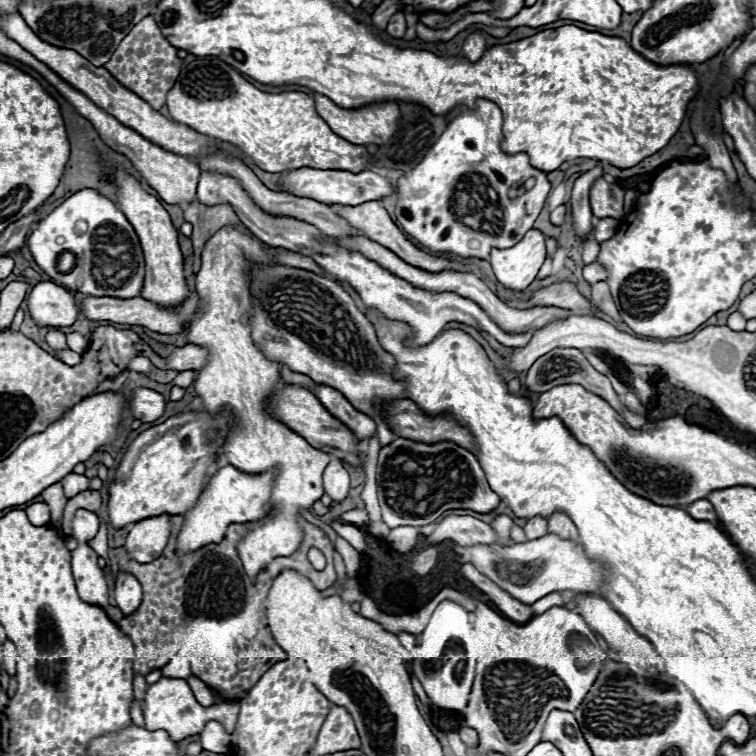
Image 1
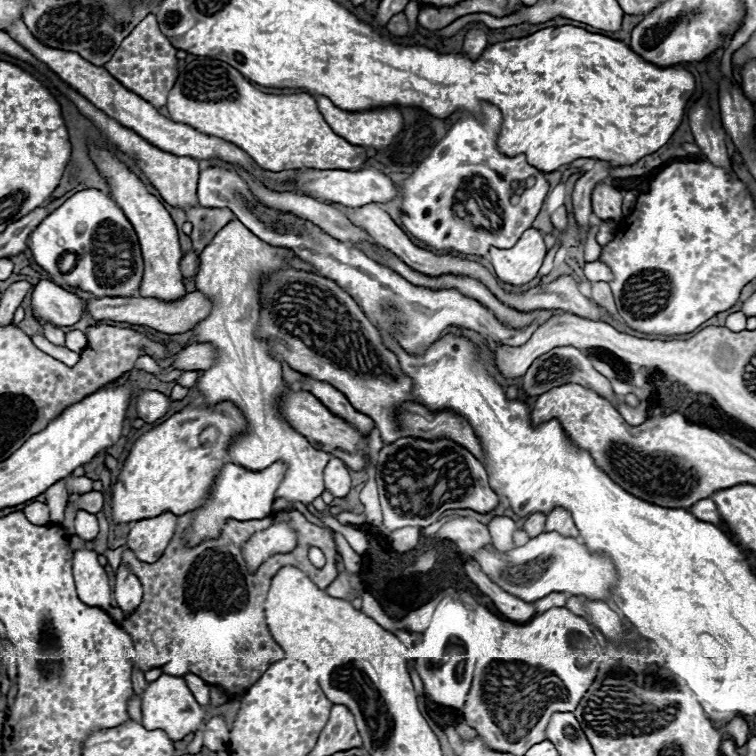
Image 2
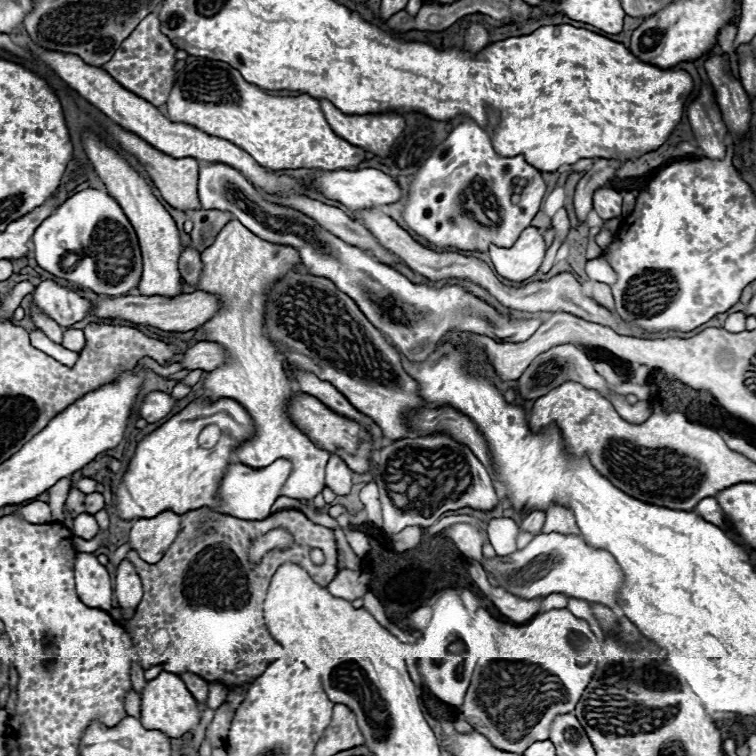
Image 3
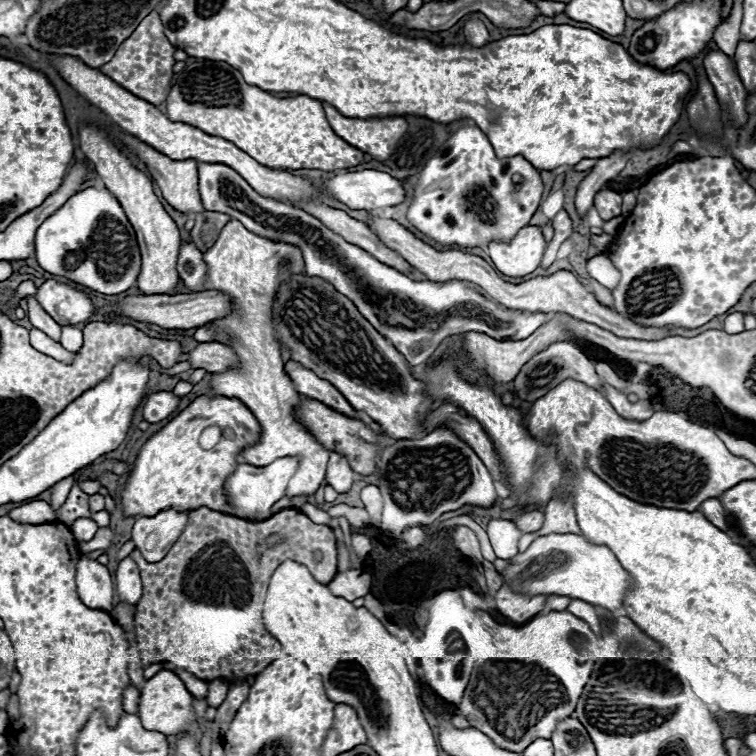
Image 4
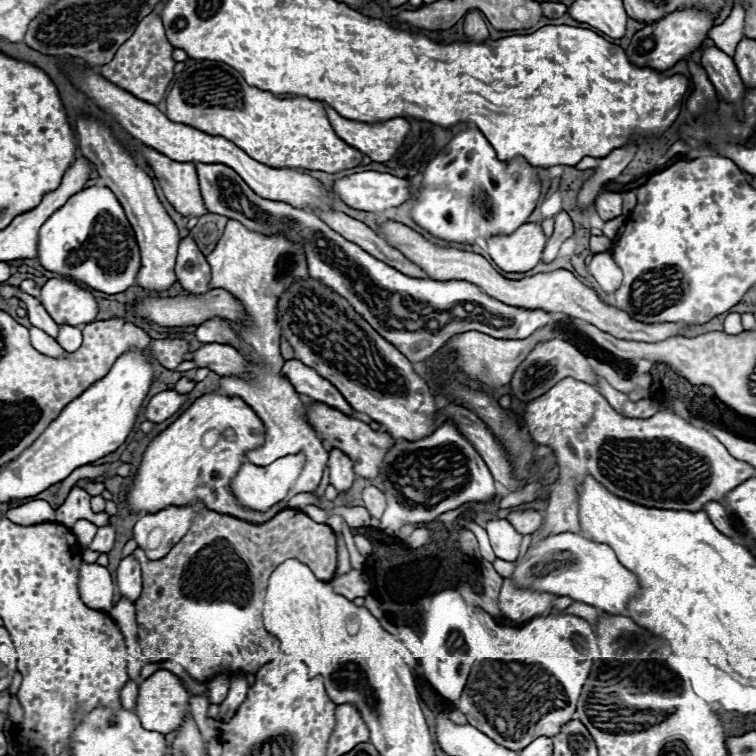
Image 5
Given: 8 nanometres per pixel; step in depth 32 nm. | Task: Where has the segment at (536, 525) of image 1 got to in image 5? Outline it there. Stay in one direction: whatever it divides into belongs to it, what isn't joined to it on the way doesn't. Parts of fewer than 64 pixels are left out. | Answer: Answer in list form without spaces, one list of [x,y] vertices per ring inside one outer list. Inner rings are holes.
[[[516,510],[516,512],[510,512],[508,520],[522,534],[532,534],[532,532],[536,532],[542,526],[542,514],[536,512],[536,510]]]

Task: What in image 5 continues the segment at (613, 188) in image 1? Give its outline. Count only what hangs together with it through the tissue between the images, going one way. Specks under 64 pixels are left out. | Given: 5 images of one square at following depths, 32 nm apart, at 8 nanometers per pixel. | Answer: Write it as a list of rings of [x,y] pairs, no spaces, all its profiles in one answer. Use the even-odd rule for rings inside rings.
[[[602,192],[596,196],[594,206],[602,220],[612,220],[622,214],[622,196],[616,192]]]

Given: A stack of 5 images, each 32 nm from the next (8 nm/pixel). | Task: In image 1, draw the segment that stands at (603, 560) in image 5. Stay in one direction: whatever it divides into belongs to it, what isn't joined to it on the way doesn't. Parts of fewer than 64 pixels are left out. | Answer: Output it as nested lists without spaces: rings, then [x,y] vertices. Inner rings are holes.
[[[546,534],[536,542],[524,542],[512,546],[498,546],[498,544],[460,546],[454,542],[452,550],[460,564],[476,566],[484,576],[488,576],[512,598],[524,604],[534,604],[536,600],[544,598],[550,592],[584,592],[602,596],[600,592],[600,584],[604,580],[602,566],[588,560],[580,544],[556,538],[554,534]]]

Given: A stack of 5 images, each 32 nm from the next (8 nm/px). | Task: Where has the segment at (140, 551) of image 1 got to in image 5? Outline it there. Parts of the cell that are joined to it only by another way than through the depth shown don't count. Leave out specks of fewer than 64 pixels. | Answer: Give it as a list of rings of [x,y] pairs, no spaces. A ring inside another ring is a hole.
[[[204,504],[184,508],[170,506],[156,514],[142,516],[134,526],[134,540],[138,542],[138,548],[142,548],[150,560],[164,558],[164,554],[168,554],[168,550],[186,534],[194,514],[204,508]]]

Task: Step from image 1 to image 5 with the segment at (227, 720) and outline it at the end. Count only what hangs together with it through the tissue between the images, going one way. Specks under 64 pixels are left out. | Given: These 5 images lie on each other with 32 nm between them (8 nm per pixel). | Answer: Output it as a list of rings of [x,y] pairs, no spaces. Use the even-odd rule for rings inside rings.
[[[158,670],[140,684],[136,714],[142,720],[142,726],[146,730],[154,730],[160,734],[176,732],[182,728],[184,720],[190,716],[190,694],[186,692],[186,688],[182,686],[182,682],[176,674],[172,674],[168,670]]]

